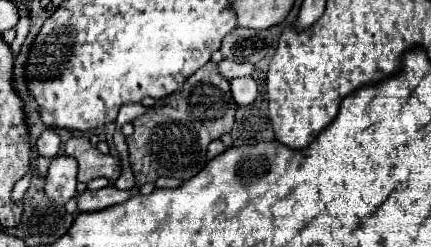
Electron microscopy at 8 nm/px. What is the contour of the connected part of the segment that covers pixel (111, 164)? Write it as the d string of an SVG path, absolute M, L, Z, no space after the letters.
M84 136L70 138L64 144L64 154L78 162L78 182L90 182L98 176L116 180L120 176L120 160L110 154L102 154Z

